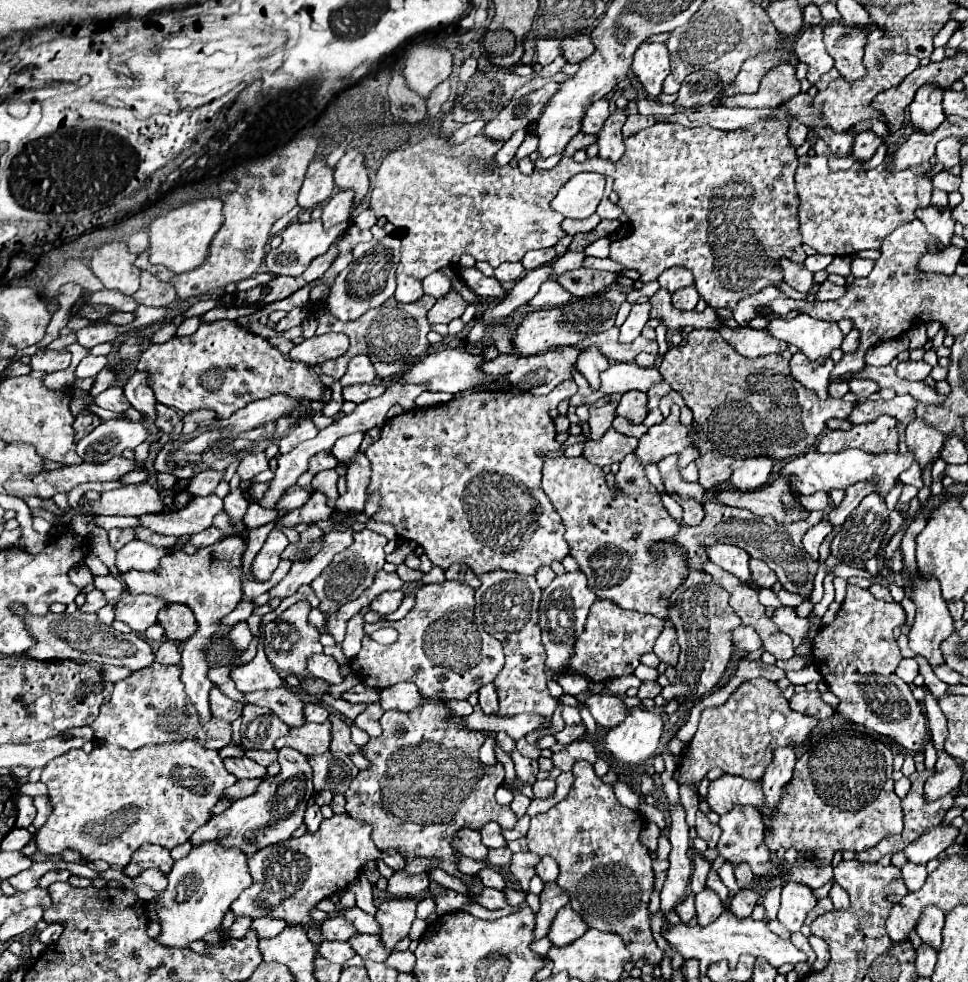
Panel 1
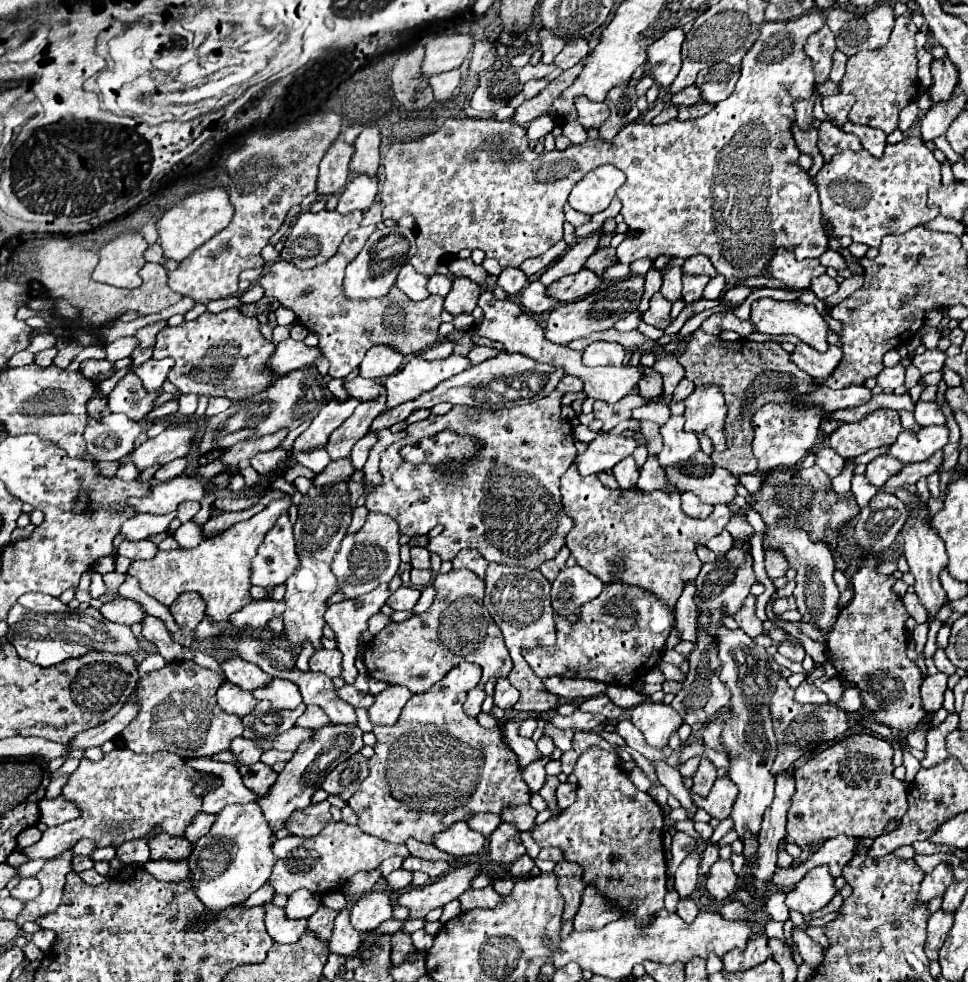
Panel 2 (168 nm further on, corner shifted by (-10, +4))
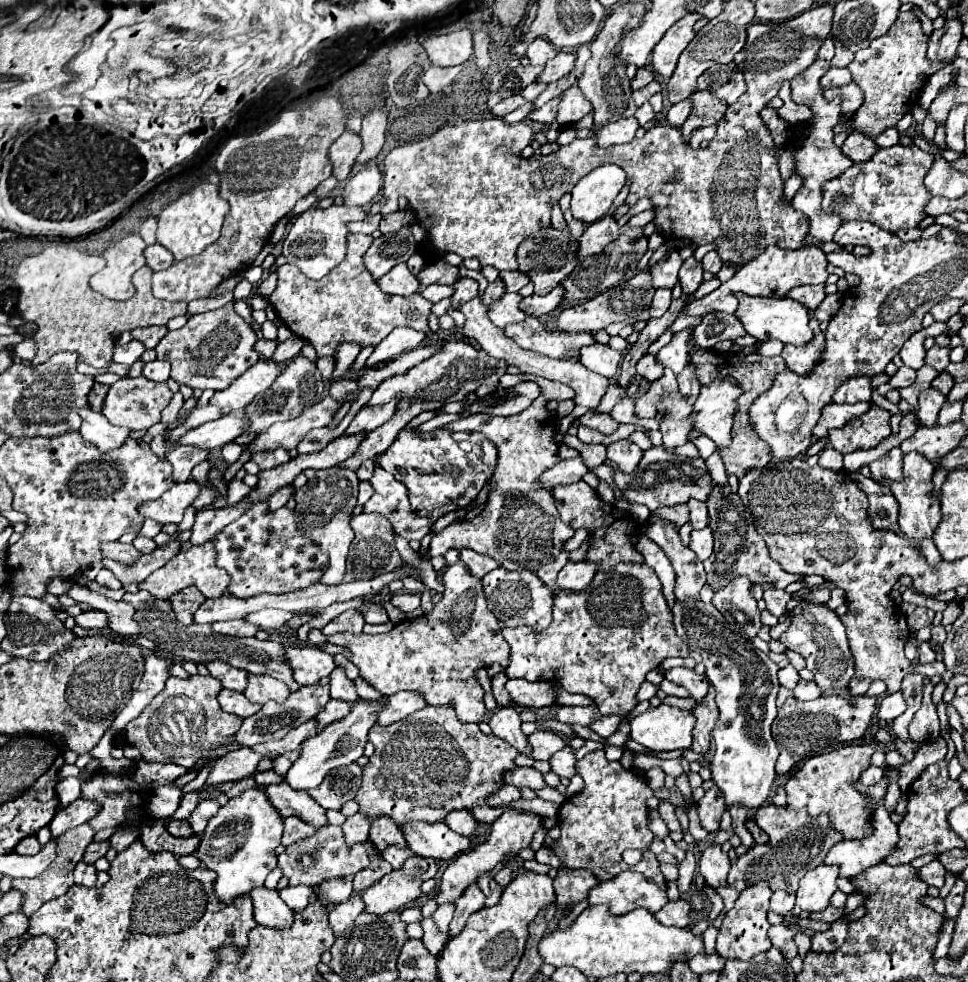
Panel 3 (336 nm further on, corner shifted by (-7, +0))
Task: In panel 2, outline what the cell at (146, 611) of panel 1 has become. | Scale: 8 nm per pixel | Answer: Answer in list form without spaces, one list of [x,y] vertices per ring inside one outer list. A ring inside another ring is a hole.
[[[121,597],[103,603],[103,607],[99,611],[107,621],[121,623],[121,625],[141,623],[145,617],[145,611],[141,609],[141,605],[137,605],[135,601],[129,601],[129,599],[121,599]]]

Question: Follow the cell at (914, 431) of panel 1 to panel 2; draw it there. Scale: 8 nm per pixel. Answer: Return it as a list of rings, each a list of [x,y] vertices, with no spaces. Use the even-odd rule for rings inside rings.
[[[917,401],[915,403],[915,419],[919,425],[945,423],[945,415],[941,413],[941,409],[935,401]]]

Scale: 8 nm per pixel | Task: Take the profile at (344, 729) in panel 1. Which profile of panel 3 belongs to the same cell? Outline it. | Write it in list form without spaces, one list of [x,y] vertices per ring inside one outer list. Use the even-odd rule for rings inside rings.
[[[138,591],[138,593],[126,593],[126,601],[130,601],[136,607],[136,617],[138,623],[142,625],[142,635],[148,637],[150,641],[156,643],[158,651],[166,655],[174,655],[178,659],[194,661],[194,663],[210,663],[210,661],[224,661],[232,667],[244,669],[254,675],[268,675],[274,679],[284,681],[292,691],[298,691],[302,685],[294,679],[292,667],[288,663],[288,657],[282,649],[282,643],[278,641],[260,641],[256,637],[230,637],[212,631],[210,623],[204,625],[182,625],[170,607],[170,601],[162,601],[152,597],[148,591]]]

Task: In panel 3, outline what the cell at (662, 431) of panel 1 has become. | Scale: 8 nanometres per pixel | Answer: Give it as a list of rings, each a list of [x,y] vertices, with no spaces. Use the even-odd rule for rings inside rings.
[[[714,381],[700,387],[700,395],[690,413],[692,429],[708,435],[718,447],[728,447],[732,437],[732,415],[740,389],[732,381]]]

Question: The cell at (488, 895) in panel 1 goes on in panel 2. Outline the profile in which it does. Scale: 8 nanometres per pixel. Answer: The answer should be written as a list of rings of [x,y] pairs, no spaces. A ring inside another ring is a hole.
[[[485,887],[485,889],[467,889],[461,897],[461,911],[467,913],[471,909],[479,909],[479,907],[497,907],[501,901],[501,895],[495,893],[493,887]]]

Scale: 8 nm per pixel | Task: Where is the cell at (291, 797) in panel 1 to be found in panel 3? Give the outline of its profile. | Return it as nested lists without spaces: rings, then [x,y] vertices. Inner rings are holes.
[[[384,699],[354,703],[352,711],[344,719],[340,719],[340,721],[324,727],[320,733],[304,739],[300,743],[298,759],[292,763],[292,767],[286,773],[286,783],[290,787],[294,787],[296,791],[308,791],[312,787],[318,787],[330,769],[340,767],[340,765],[350,765],[358,757],[362,757],[364,755],[364,745],[368,741],[366,739],[368,731],[376,723],[376,713],[382,707],[382,703],[384,703]]]

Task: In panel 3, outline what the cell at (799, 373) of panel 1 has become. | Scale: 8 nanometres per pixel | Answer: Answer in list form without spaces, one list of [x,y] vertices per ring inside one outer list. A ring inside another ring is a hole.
[[[812,315],[812,329],[814,329],[814,341],[810,341],[810,345],[802,345],[802,347],[794,347],[794,345],[786,345],[782,351],[782,359],[786,361],[788,369],[796,375],[808,375],[814,371],[814,367],[822,361],[822,355],[826,351],[826,343],[824,343],[824,335],[818,329],[818,321]]]

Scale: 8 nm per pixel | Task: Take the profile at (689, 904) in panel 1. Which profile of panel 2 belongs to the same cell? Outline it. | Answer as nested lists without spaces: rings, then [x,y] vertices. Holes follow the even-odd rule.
[[[681,899],[679,905],[677,905],[677,915],[683,919],[683,921],[695,921],[699,913],[699,907],[693,899]]]

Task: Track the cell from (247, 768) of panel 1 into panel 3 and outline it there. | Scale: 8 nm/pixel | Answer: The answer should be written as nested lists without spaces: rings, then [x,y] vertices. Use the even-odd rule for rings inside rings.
[[[284,781],[278,783],[278,785],[266,785],[266,787],[262,787],[262,791],[268,797],[268,801],[272,803],[272,807],[282,817],[296,815],[302,821],[314,825],[316,829],[328,823],[326,811],[306,791],[294,791]]]

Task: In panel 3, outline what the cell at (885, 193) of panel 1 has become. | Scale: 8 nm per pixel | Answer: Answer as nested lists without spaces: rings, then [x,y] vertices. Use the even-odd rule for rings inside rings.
[[[898,143],[888,149],[878,149],[870,161],[852,163],[852,167],[840,177],[834,177],[822,185],[822,209],[830,213],[830,207],[834,207],[834,213],[842,219],[842,223],[860,219],[892,233],[898,229],[918,227],[926,217],[926,205],[930,201],[930,193],[924,187],[924,177],[932,163],[934,155],[918,149],[916,145],[904,147]]]

